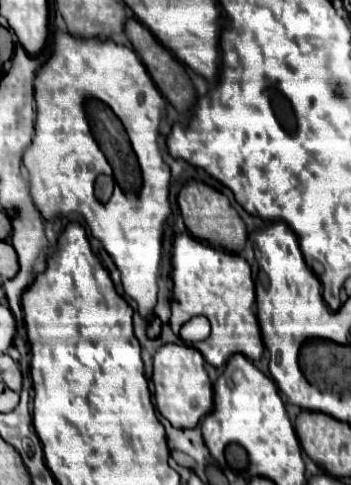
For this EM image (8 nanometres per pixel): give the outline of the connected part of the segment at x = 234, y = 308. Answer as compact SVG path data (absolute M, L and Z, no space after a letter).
M189 231L175 233L171 249L171 281L173 281L173 301L171 301L171 319L169 325L175 335L185 321L193 315L205 315L211 323L211 335L205 341L193 343L201 351L207 363L221 369L227 359L235 353L257 361L263 353L263 341L253 313L255 303L255 285L251 277L251 267L245 257L225 251L221 247L207 245L205 241L193 237Z

